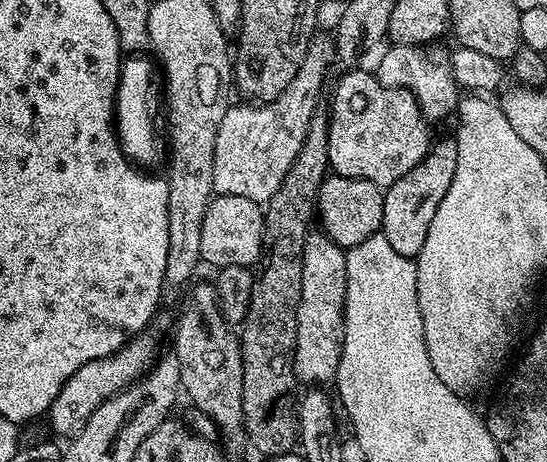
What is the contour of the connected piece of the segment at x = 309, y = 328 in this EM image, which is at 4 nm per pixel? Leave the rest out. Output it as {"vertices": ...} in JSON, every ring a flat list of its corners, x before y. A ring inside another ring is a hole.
{"vertices":[[321,231,306,235,300,271,300,307,296,307,294,375,302,383,326,383,335,376,344,343,346,250]]}

